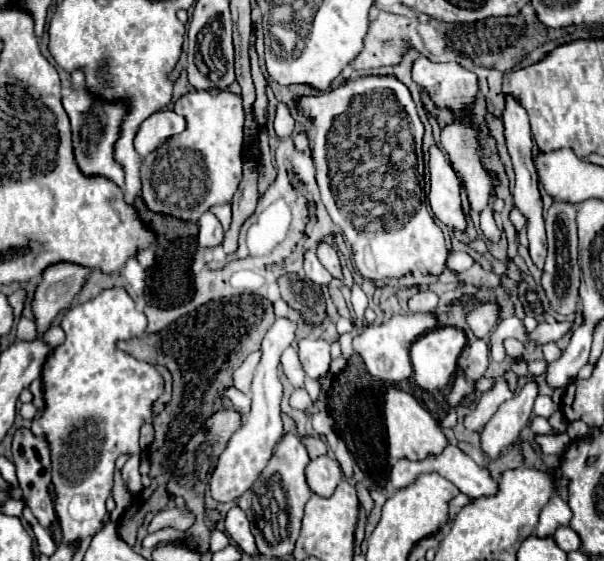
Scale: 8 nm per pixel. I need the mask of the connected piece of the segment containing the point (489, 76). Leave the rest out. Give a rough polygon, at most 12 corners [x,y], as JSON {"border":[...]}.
{"border":[[471,66],[491,106],[503,106],[503,72]]}

